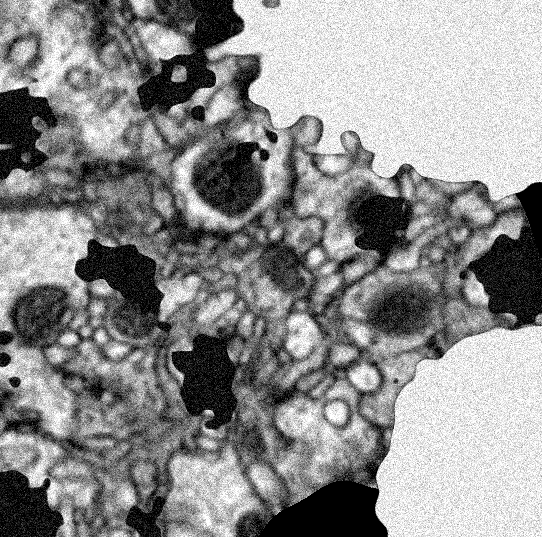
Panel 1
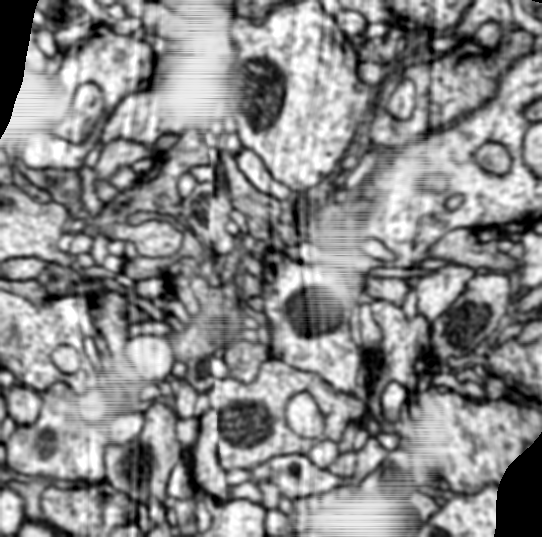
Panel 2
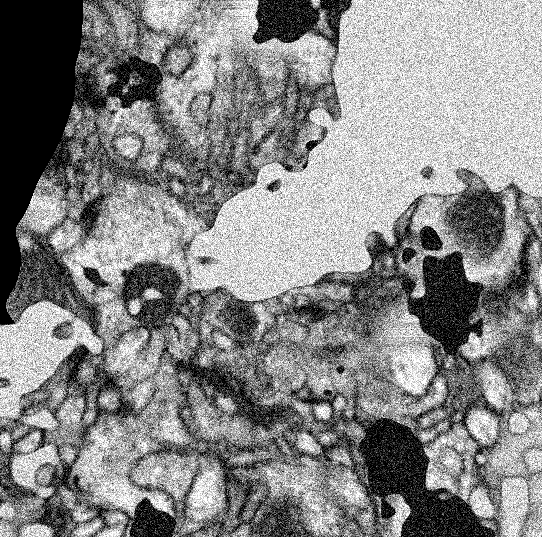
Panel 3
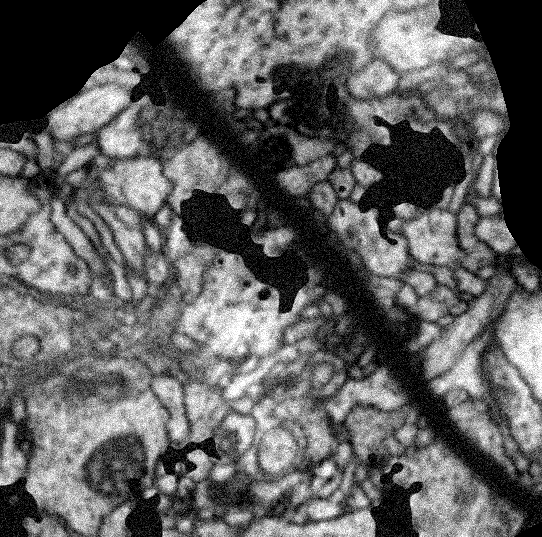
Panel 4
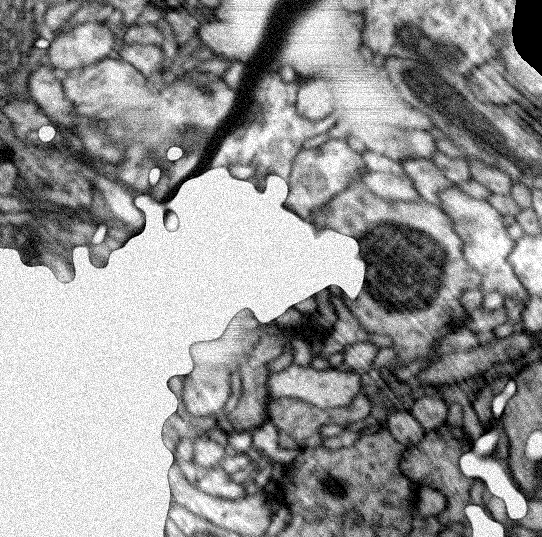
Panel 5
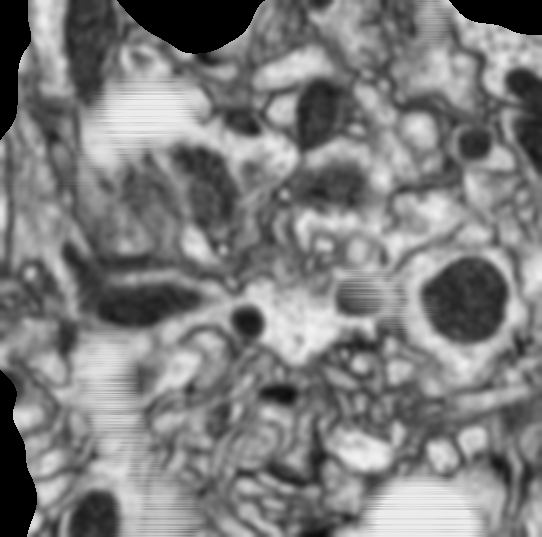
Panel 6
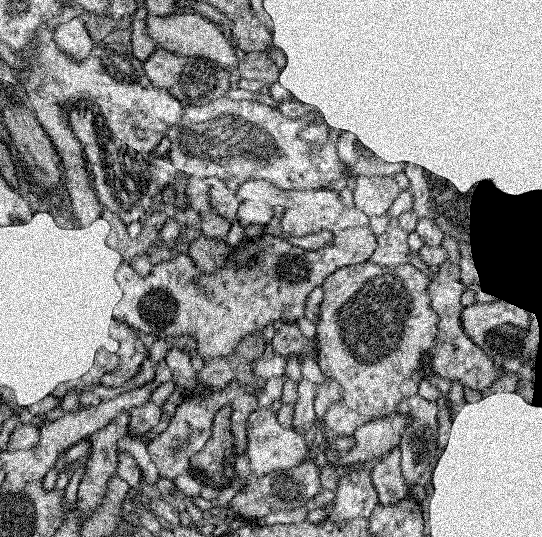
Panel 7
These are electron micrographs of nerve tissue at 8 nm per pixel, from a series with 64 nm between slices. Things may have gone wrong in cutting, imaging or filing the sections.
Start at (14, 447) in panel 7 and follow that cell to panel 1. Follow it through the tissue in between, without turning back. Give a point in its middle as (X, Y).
(58, 356)

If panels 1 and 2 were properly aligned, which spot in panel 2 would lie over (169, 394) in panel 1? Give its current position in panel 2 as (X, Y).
(124, 216)

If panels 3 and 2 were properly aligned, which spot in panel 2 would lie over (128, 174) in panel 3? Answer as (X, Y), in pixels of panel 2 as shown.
(374, 98)

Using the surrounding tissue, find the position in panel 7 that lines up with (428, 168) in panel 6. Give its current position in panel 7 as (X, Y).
(324, 171)

